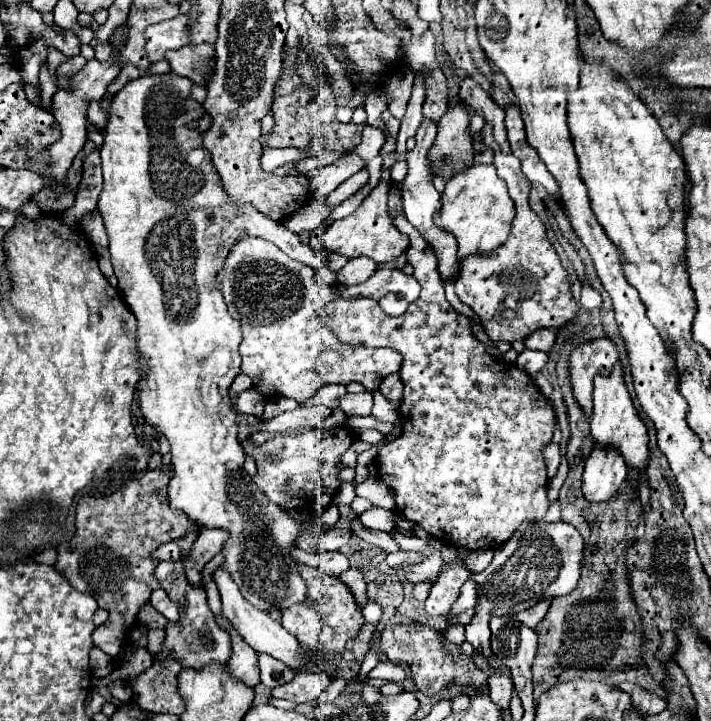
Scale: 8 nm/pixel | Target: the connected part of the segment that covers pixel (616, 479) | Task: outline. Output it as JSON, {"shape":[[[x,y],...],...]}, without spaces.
{"shape":[[[593,447],[591,455],[583,467],[583,497],[589,503],[607,503],[619,491],[621,483],[625,481],[627,469],[617,451],[607,451]]]}

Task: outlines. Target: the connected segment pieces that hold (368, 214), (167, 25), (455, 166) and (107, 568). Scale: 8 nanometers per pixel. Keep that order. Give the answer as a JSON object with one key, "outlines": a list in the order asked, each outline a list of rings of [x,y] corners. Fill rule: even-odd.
{"outlines":[[[[379,183],[359,205],[359,209],[351,215],[347,215],[341,221],[335,221],[325,233],[321,236],[321,242],[324,247],[347,259],[353,257],[369,257],[375,263],[387,263],[399,255],[405,253],[409,247],[409,241],[403,233],[399,233],[387,213],[387,183]]],[[[179,13],[173,19],[149,25],[145,29],[145,53],[151,63],[163,61],[169,49],[181,49],[191,41],[191,25],[189,13]]],[[[461,107],[449,109],[437,125],[439,131],[429,151],[429,165],[431,169],[437,169],[437,175],[441,179],[445,177],[445,181],[471,167],[473,143],[467,133],[467,125],[469,113]],[[443,157],[449,157],[449,163],[445,163]]],[[[153,469],[153,471],[143,473],[135,481],[129,479],[121,489],[117,489],[117,491],[109,493],[109,495],[101,495],[101,493],[95,491],[93,495],[81,497],[79,503],[77,503],[77,519],[75,519],[77,535],[75,535],[75,539],[71,543],[61,543],[57,547],[59,559],[55,563],[55,569],[59,573],[63,573],[67,577],[67,581],[77,591],[97,593],[95,599],[97,599],[99,607],[109,611],[109,621],[95,629],[93,643],[95,643],[95,647],[99,647],[101,651],[105,651],[111,657],[117,657],[121,647],[127,643],[129,631],[137,625],[135,615],[137,615],[139,607],[145,601],[149,601],[151,591],[161,587],[159,581],[153,575],[153,571],[157,567],[157,561],[151,559],[151,553],[161,543],[183,537],[187,533],[187,529],[189,529],[189,519],[185,517],[185,513],[169,507],[167,483],[169,483],[169,475],[161,473],[161,469]]]]}

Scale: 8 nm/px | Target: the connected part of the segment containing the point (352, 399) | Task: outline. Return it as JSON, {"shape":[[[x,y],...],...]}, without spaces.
{"shape":[[[349,393],[349,395],[343,395],[339,399],[339,405],[335,409],[343,411],[345,419],[351,419],[351,417],[367,417],[371,415],[371,407],[373,407],[373,399],[371,399],[371,393]]]}

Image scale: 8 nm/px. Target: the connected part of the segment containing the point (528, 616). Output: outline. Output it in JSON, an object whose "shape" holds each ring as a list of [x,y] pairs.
{"shape":[[[549,599],[537,603],[537,605],[533,605],[531,609],[523,611],[523,613],[515,613],[513,617],[517,617],[517,621],[521,621],[521,623],[527,625],[527,627],[535,627],[535,625],[545,617],[547,609],[549,609]]]}

